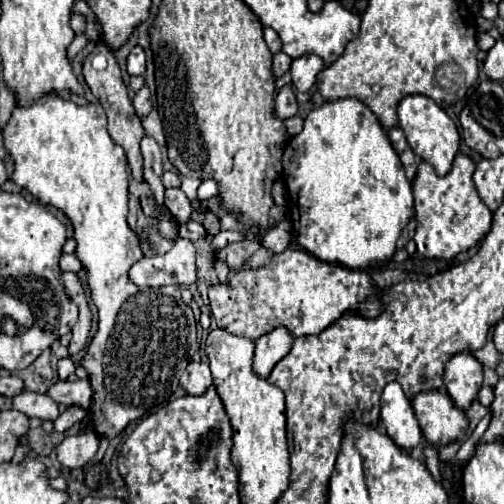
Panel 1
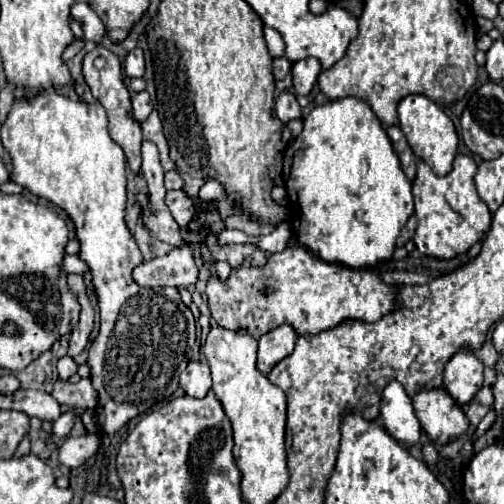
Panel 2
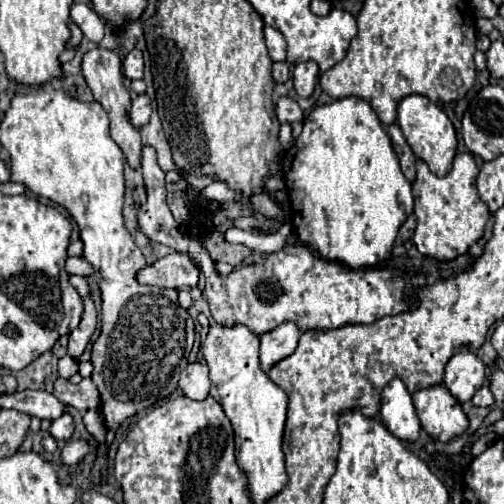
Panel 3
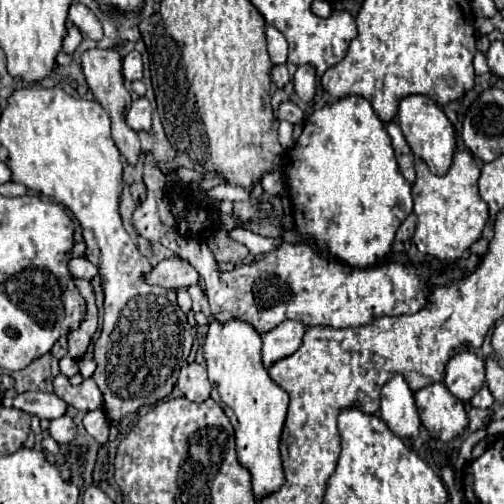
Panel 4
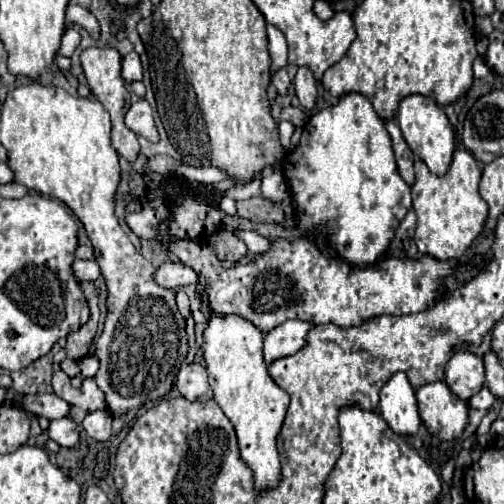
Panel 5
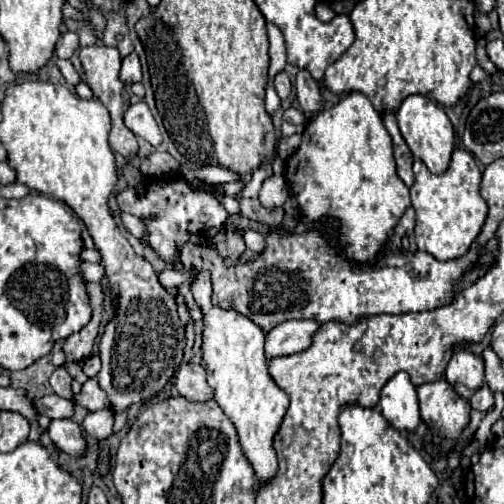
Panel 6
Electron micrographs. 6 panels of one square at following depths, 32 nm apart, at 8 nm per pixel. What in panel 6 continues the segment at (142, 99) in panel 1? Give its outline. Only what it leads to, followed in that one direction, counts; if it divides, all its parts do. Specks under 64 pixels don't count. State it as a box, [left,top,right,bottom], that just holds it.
[124,102,162,146]

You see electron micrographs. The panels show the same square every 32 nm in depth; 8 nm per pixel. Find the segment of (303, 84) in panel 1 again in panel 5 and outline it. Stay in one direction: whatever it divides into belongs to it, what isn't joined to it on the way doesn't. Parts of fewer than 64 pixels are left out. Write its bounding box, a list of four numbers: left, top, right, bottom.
[294,68,318,112]

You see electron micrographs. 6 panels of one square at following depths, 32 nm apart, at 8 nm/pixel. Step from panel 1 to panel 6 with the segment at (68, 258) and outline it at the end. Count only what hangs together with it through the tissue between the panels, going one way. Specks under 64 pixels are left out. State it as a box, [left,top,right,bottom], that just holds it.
[80,262,104,282]

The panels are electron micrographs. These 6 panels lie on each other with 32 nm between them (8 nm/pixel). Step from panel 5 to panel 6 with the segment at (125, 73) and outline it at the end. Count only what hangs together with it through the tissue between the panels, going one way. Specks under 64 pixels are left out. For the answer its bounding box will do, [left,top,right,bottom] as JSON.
[120,52,142,84]

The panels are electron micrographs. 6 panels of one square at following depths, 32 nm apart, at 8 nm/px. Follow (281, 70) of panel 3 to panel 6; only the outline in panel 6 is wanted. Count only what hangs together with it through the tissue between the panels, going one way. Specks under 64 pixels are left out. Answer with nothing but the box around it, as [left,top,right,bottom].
[274,72,292,100]

